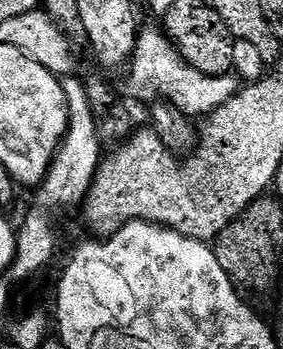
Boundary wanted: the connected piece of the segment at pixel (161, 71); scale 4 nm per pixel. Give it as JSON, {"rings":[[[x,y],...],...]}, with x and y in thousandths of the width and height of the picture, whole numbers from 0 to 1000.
{"rings":[[[562,74],[523,77],[512,89],[505,80],[484,97],[481,138],[466,152],[459,189],[449,195],[449,203],[452,249],[488,281],[537,284],[555,272],[565,281],[555,287],[590,289],[618,315],[664,335],[682,335],[678,330],[728,335],[756,312],[799,301],[799,289],[813,289],[813,278],[827,278],[855,249],[852,229],[820,209],[799,215],[717,215],[700,209],[700,198],[686,198],[686,186],[671,186],[640,163],[622,135],[594,115],[594,103],[580,97]]]}

